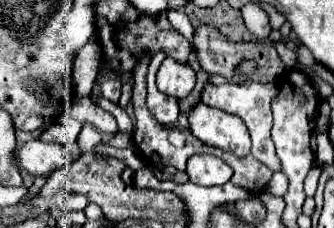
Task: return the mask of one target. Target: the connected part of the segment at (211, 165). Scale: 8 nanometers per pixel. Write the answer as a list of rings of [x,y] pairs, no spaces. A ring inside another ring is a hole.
[[[194,155],[188,159],[186,167],[188,179],[196,185],[212,187],[212,185],[224,185],[232,177],[232,169],[214,155]]]

